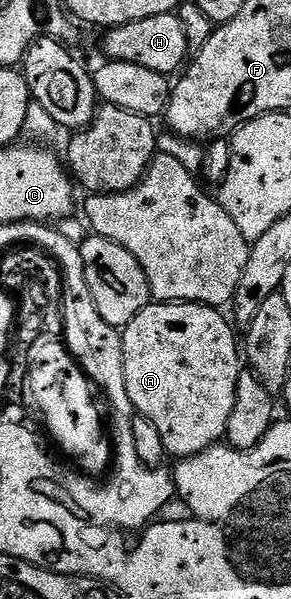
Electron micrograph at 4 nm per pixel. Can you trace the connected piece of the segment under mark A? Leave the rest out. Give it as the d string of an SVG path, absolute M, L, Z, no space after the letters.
M151 302L126 328L121 329L124 350L124 374L129 407L142 416L164 438L167 453L174 458L189 458L214 447L226 435L228 418L236 402L236 382L244 370L240 340L234 337L235 325L208 304Z

